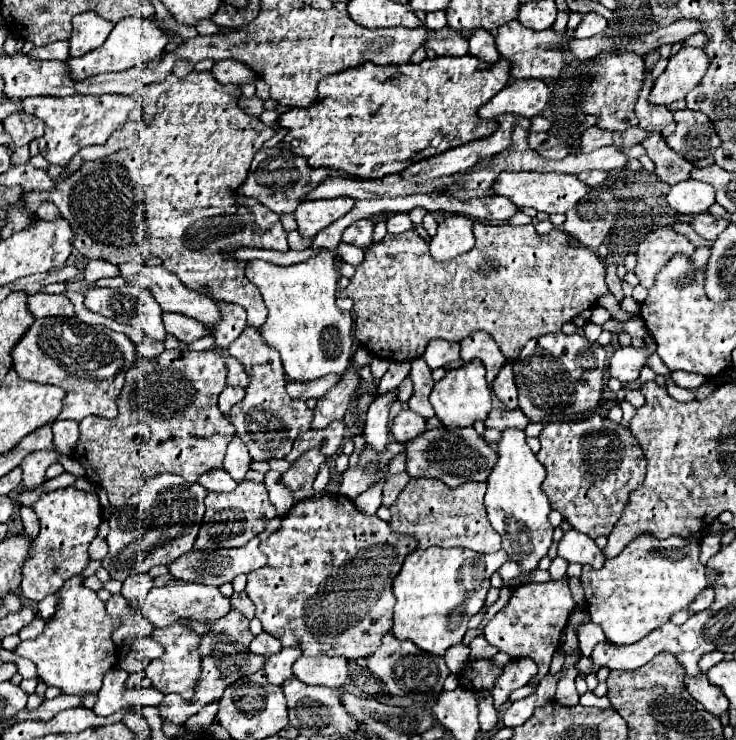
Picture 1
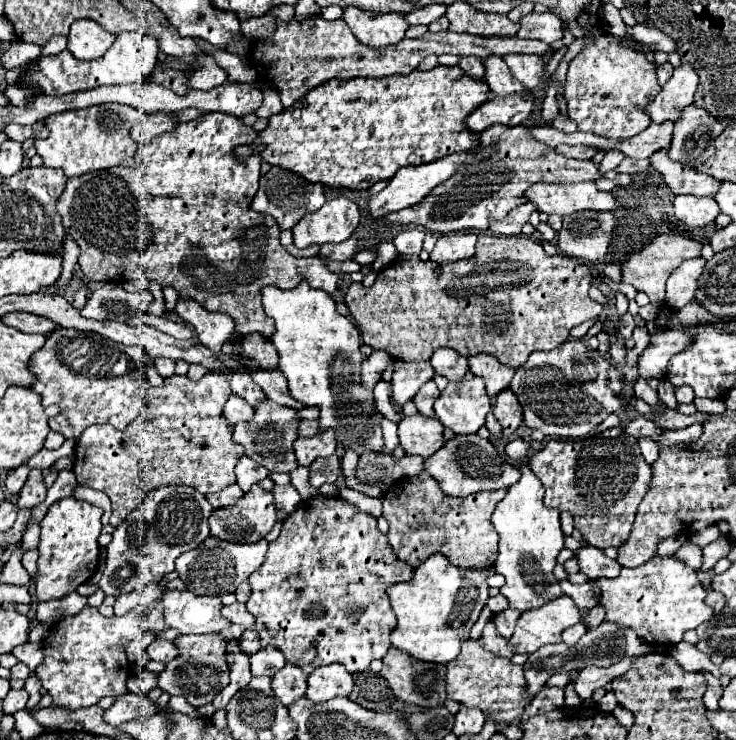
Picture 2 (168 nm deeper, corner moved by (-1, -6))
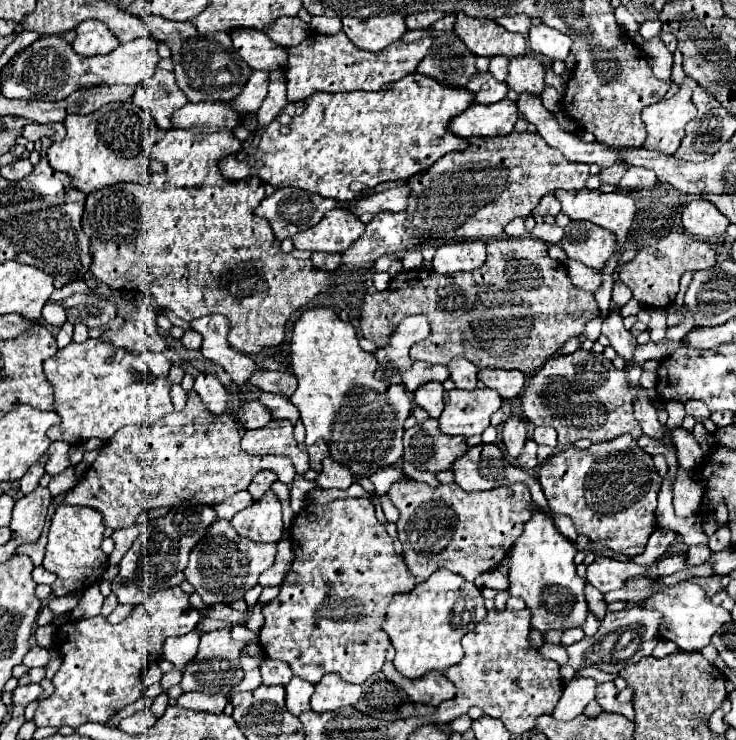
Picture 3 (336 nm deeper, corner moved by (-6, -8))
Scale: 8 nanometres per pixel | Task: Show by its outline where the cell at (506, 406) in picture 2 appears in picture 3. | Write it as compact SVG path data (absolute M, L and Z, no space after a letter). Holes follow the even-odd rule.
M513 416L503 424L501 434L503 434L503 444L507 448L507 454L517 458L521 454L525 442L527 442L527 426L525 426L525 422L521 418Z

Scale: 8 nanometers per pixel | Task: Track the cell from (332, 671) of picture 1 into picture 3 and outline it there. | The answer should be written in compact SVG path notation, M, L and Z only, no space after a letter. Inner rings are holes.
M325 674L311 696L313 712L331 712L343 706L355 706L361 698L361 686L339 680L337 674Z

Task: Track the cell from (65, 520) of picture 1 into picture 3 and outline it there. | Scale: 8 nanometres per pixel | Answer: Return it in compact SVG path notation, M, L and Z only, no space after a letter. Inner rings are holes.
M73 504L57 506L51 520L49 542L43 558L43 568L57 574L57 580L51 586L55 596L67 596L71 592L87 590L91 584L101 580L103 572L107 570L107 556L101 550L103 530L103 516L99 516L93 508Z

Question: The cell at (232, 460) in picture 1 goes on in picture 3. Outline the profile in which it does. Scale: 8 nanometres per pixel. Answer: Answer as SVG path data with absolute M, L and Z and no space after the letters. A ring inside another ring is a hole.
M263 470L263 472L259 472L259 474L253 478L251 486L249 486L251 496L253 496L255 500L259 500L259 498L271 488L271 484L273 484L275 480L277 480L277 476L275 476L271 470Z

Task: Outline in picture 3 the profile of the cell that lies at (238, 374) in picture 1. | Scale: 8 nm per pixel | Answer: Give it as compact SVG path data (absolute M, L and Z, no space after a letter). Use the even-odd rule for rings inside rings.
M261 392L259 400L273 412L273 418L277 418L277 420L289 420L291 424L295 424L299 420L299 412L289 402L289 398L279 396L279 394L263 394Z

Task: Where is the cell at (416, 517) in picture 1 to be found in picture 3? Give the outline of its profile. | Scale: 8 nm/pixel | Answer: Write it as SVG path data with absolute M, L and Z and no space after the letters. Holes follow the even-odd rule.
M403 476L387 490L387 496L401 514L397 530L405 552L403 560L409 572L417 578L417 582L425 582L427 576L431 576L439 568L447 568L469 582L473 582L481 572L495 570L501 560L509 554L515 540L523 534L523 524L533 516L531 492L523 482L499 486L487 492L465 492L457 484L443 484L439 488L431 488L425 482L417 482L409 476Z

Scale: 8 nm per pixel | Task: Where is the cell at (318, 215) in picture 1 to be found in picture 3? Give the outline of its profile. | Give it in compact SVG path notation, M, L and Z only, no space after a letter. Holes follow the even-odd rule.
M333 208L319 224L311 226L307 232L299 232L299 236L293 236L291 240L297 250L345 252L363 232L365 224L357 216L343 208Z

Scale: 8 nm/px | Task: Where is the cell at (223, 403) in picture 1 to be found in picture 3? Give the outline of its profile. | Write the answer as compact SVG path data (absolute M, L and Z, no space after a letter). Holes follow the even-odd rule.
M247 402L241 410L239 410L239 424L243 428L263 428L265 424L271 422L271 410L267 406L263 406L261 402Z

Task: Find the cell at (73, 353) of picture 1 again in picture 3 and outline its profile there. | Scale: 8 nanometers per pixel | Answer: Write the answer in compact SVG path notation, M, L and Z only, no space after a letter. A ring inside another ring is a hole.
M87 340L83 344L71 342L55 356L47 358L43 364L43 372L49 384L55 390L55 412L61 416L61 424L51 428L47 434L53 442L79 444L89 438L109 440L119 428L127 424L153 424L165 414L173 412L173 402L169 396L171 380L169 380L171 360L165 354L147 352L147 356L127 356L127 352L119 352L119 348L111 348L111 344L99 344L99 340Z

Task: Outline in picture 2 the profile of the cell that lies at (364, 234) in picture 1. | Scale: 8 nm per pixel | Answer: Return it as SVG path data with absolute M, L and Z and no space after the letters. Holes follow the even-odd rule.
M352 234L348 240L340 242L340 244L322 244L320 246L320 256L322 258L330 258L330 260L338 260L338 262L344 262L344 260L352 260L354 254L358 252L358 236Z

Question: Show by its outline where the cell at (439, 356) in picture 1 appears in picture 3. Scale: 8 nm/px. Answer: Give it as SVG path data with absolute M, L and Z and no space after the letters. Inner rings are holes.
M451 360L449 364L451 370L451 380L455 382L457 388L461 390L475 390L477 388L477 372L479 368L475 364L471 364L469 360Z

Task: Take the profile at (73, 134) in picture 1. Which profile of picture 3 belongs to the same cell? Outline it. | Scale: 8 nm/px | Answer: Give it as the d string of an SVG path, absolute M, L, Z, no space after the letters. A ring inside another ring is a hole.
M133 102L107 104L91 116L67 116L67 134L61 142L53 142L47 150L51 168L71 176L71 186L83 194L97 192L117 182L149 182L147 150L153 148L163 132L157 128L155 118Z

